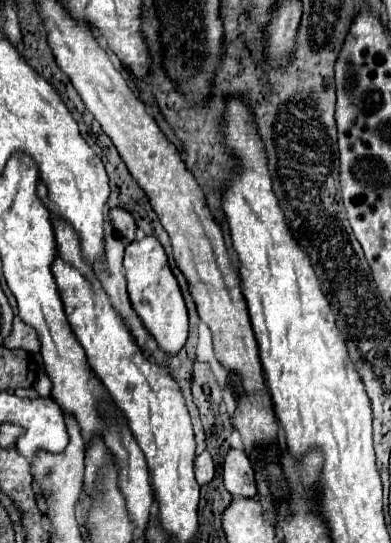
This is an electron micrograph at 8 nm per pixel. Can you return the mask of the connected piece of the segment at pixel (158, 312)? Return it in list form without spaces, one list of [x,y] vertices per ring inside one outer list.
[[[154,236],[134,240],[124,250],[124,274],[128,282],[128,296],[134,312],[144,322],[146,330],[156,338],[158,346],[168,354],[178,354],[188,338],[188,310],[180,286],[168,266],[166,252]]]

